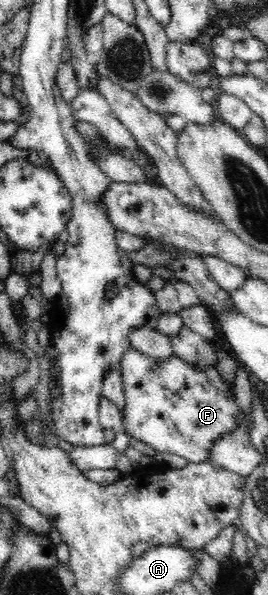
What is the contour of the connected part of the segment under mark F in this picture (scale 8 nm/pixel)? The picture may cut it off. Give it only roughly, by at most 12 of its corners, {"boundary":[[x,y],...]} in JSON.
{"boundary":[[128,347],[123,429],[209,462],[244,412],[216,367]]}

